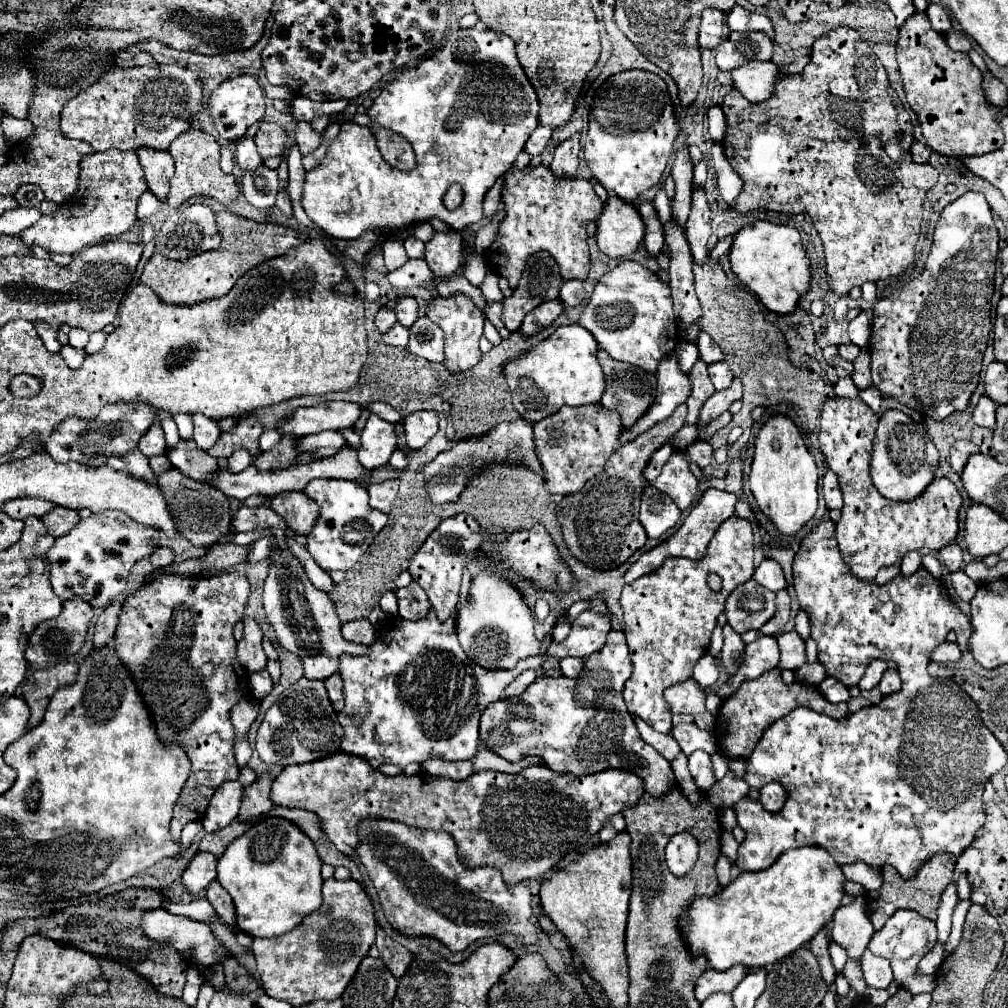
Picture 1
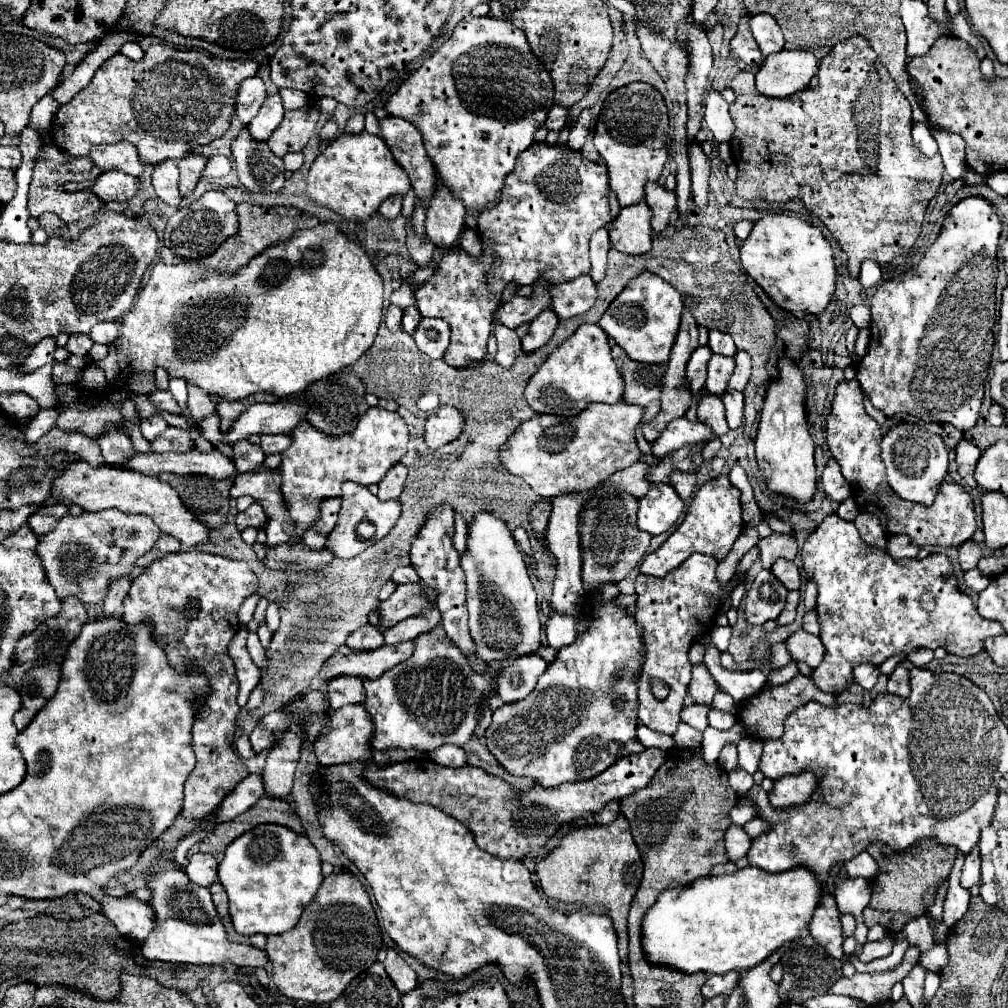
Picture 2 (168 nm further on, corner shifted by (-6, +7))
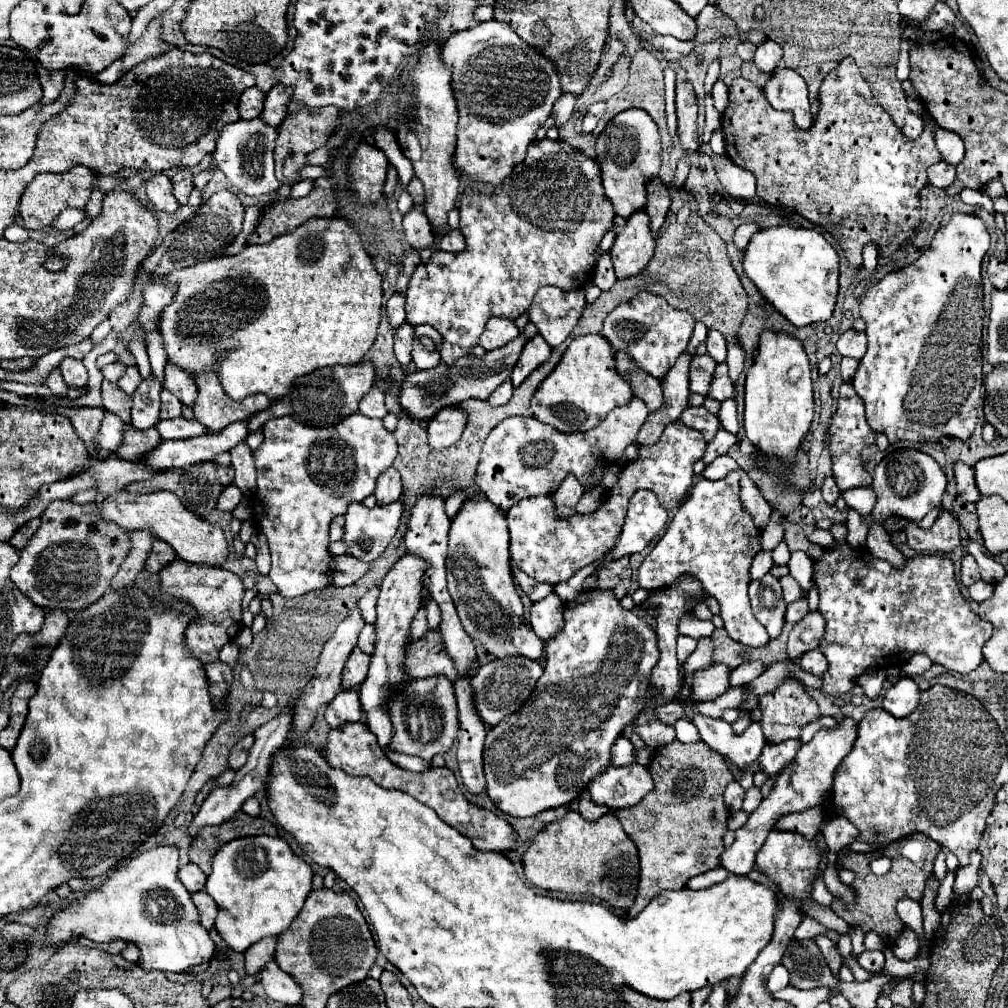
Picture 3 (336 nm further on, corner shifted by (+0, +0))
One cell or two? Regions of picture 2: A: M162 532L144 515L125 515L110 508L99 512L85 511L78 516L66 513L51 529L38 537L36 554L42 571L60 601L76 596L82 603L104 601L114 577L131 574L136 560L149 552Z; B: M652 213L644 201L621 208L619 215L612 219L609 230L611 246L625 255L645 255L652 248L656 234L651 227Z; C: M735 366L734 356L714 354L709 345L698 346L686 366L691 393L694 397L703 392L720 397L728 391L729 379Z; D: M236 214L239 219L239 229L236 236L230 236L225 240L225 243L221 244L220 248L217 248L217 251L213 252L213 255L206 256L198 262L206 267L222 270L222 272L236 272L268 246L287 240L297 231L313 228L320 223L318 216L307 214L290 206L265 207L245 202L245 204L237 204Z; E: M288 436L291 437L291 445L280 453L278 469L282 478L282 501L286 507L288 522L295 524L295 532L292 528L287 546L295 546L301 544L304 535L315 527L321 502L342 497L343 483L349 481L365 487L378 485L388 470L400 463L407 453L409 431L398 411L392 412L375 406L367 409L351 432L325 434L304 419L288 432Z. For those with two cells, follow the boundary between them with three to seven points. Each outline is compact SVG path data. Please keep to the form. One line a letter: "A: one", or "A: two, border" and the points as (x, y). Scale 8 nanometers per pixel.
A: one
B: one
C: two, border (714, 355), (707, 362), (707, 374), (703, 387), (705, 391)
D: one
E: one

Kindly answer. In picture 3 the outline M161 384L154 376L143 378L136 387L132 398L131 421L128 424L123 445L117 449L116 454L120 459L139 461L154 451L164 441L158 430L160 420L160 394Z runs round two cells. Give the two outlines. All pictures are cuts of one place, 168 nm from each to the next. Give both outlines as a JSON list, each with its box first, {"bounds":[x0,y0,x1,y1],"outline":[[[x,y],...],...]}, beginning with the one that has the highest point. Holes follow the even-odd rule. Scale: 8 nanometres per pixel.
[{"bounds":[130,376,161,431],"outline":[[[149,376],[147,379],[140,380],[135,393],[130,395],[132,398],[130,425],[136,431],[145,431],[158,426],[161,393],[161,384],[154,376]]]},{"bounds":[116,424,164,461],"outline":[[[128,424],[123,445],[117,449],[116,454],[120,459],[139,461],[147,455],[147,452],[154,451],[164,441],[158,430],[158,426],[151,427],[145,431],[136,431]]]}]

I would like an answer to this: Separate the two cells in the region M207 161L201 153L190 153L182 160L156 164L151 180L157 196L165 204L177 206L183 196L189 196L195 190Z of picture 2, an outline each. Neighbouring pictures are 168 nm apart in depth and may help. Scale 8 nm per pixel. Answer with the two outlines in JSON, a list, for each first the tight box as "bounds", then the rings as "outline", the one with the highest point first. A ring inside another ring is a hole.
[{"bounds":[176,153,208,197],"outline":[[[190,153],[176,161],[180,170],[179,191],[181,197],[189,196],[196,188],[196,184],[202,178],[202,172],[207,164],[208,158],[202,156],[201,153]]]},{"bounds":[151,160,181,206],"outline":[[[165,160],[154,166],[155,171],[151,176],[152,186],[157,192],[157,196],[169,204],[169,206],[177,206],[181,202],[181,194],[179,191],[180,170],[174,160]]]}]

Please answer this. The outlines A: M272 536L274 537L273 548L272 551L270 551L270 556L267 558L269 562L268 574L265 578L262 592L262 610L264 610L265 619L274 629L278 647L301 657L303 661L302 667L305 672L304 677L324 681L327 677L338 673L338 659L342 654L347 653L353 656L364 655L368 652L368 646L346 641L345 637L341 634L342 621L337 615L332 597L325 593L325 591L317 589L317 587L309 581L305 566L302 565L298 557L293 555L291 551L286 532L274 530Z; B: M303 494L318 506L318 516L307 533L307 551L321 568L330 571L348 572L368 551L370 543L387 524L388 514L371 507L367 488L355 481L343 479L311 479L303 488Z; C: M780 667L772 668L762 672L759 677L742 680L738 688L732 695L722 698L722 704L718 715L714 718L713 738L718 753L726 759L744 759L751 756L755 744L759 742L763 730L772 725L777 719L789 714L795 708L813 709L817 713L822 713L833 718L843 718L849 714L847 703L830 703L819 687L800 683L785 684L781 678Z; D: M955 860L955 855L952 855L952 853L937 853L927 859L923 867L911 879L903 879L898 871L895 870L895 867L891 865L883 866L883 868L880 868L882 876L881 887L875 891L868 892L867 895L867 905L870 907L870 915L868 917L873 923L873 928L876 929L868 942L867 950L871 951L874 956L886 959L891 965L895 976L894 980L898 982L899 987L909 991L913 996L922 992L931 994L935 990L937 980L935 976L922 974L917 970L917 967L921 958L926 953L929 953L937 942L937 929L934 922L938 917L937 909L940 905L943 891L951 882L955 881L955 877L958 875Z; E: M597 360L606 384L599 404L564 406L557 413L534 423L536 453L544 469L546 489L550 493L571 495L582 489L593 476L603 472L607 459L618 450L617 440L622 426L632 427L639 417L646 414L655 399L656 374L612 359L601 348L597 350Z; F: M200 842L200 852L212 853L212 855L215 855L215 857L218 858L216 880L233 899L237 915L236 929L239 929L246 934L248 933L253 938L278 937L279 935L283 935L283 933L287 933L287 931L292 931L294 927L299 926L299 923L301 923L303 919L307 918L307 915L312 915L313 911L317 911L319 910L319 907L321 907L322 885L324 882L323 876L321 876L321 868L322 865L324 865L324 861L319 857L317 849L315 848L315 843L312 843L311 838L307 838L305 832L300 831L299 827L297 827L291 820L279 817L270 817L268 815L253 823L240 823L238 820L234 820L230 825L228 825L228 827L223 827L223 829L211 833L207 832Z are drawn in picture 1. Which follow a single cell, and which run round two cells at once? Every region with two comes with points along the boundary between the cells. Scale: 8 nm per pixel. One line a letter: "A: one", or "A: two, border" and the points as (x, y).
A: one
B: one
C: one
D: two, border (933, 922), (919, 912), (909, 908), (899, 908), (876, 930)
E: two, border (598, 404), (609, 410), (614, 410), (620, 417), (622, 425)
F: two, border (251, 823), (226, 847), (220, 858)

